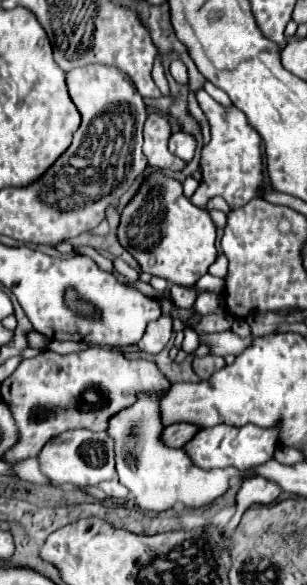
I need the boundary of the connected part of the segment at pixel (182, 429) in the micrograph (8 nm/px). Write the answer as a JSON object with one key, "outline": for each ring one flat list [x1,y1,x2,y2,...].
{"outline":[[186,422,172,424,162,430,162,442,170,448,182,448,196,432,198,432,198,426,194,424,186,424]]}

